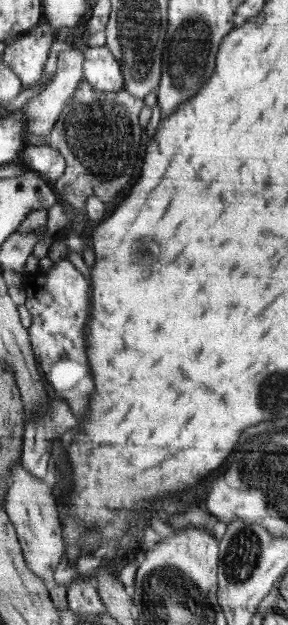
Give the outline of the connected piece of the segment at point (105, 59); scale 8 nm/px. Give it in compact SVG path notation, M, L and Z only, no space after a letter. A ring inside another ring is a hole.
M88 46L84 52L83 79L94 89L117 92L124 87L122 66L106 46Z

